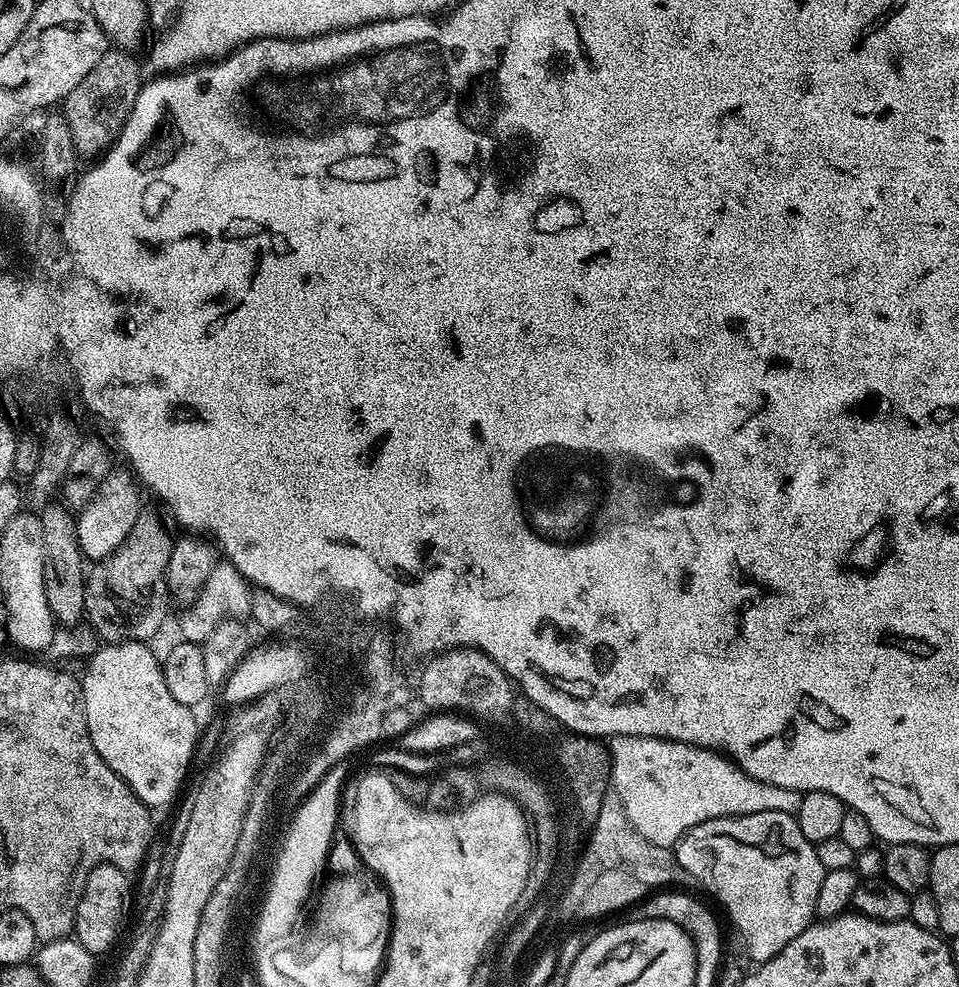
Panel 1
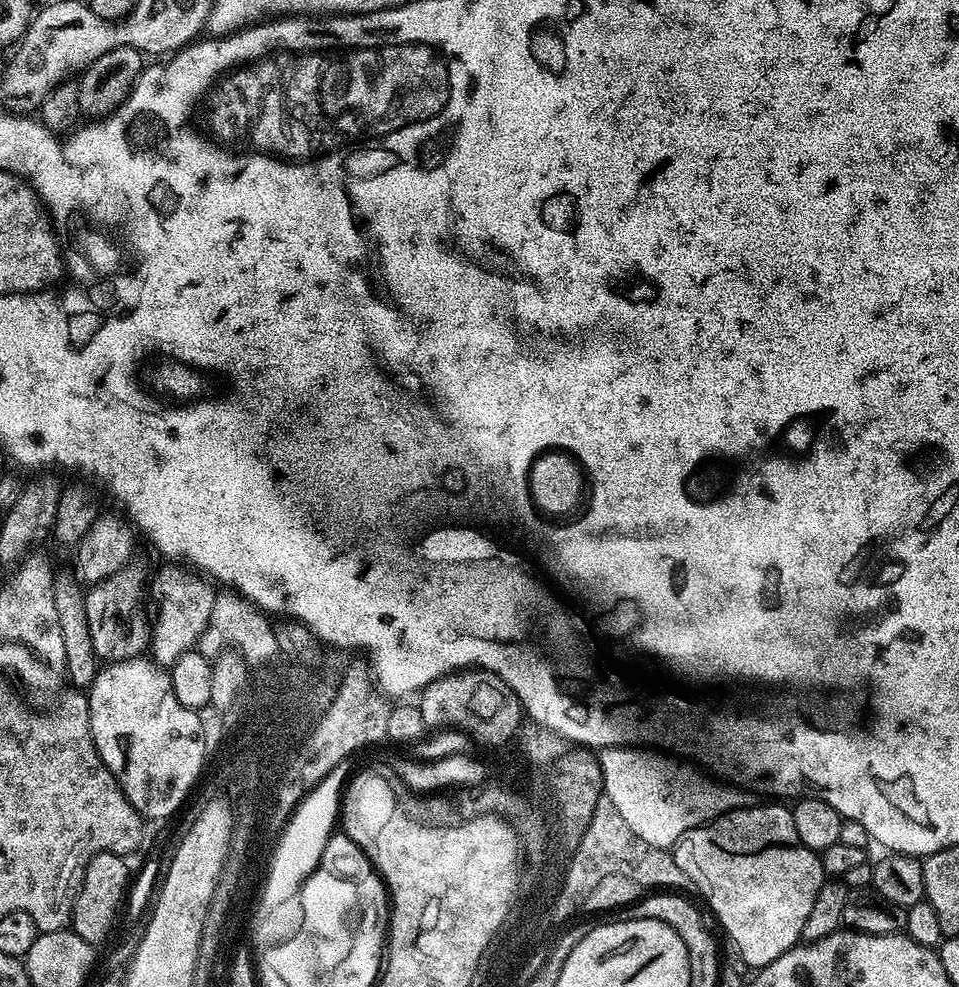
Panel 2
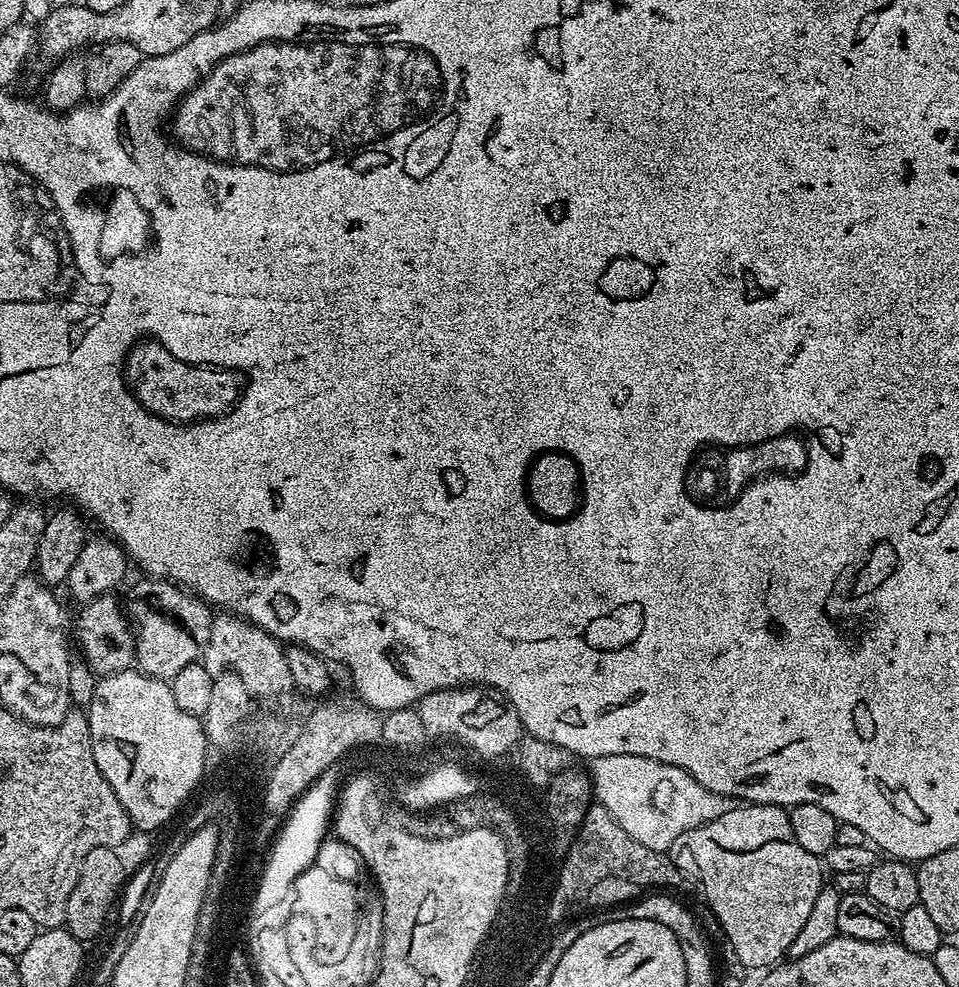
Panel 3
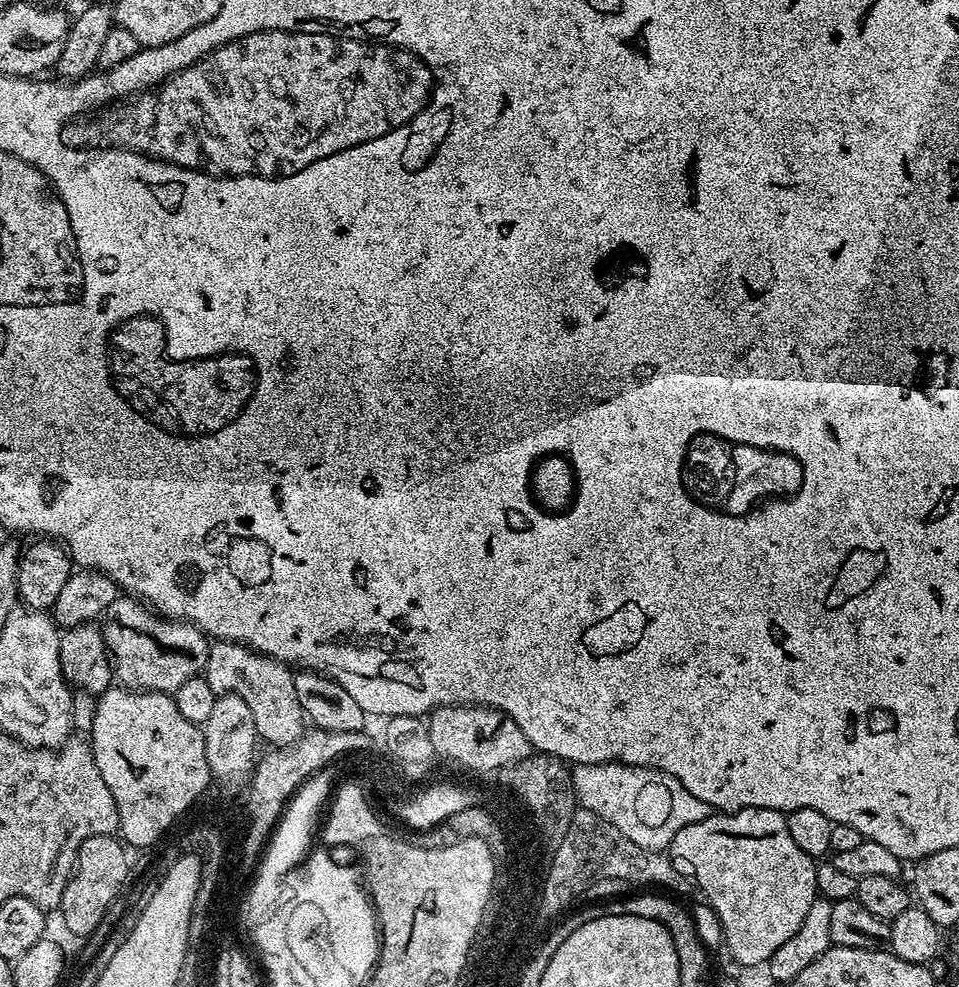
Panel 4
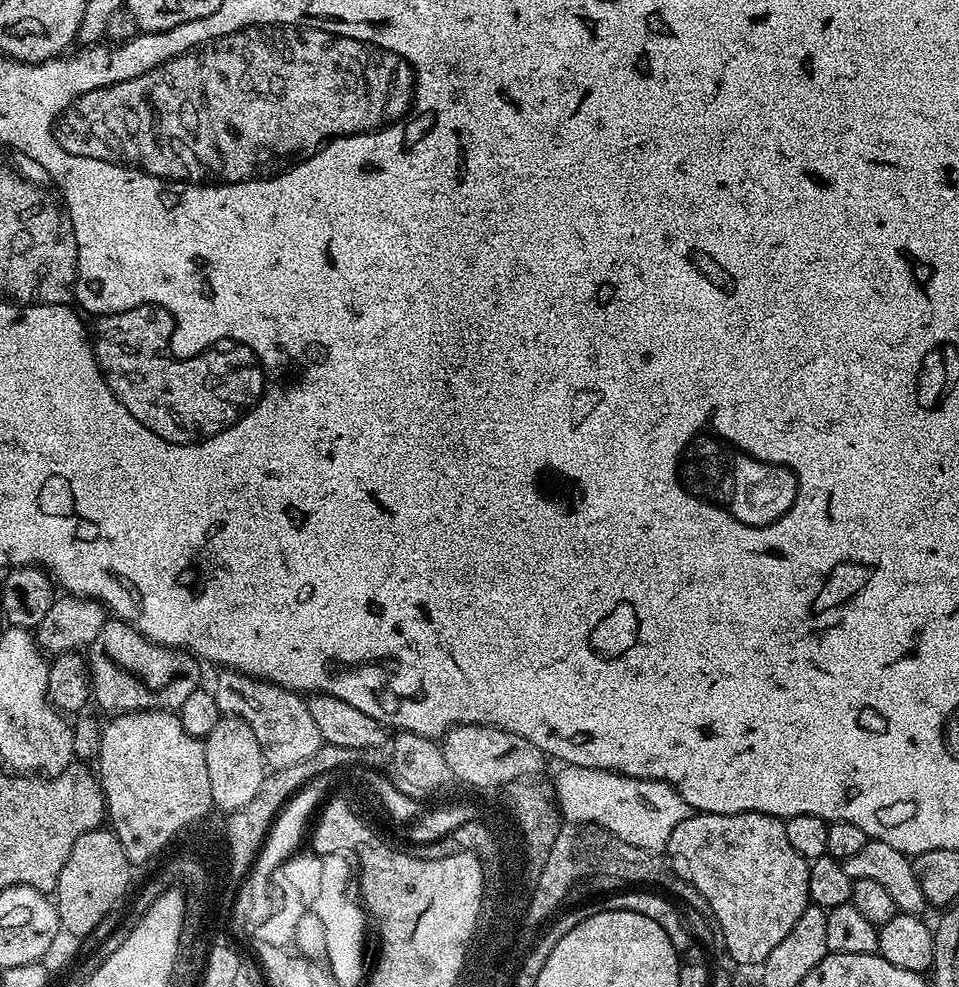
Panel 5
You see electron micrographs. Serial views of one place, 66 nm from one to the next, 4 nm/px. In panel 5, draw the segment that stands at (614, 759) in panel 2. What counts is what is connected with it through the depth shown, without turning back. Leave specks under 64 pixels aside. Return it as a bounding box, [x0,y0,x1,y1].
[554,764,690,853]

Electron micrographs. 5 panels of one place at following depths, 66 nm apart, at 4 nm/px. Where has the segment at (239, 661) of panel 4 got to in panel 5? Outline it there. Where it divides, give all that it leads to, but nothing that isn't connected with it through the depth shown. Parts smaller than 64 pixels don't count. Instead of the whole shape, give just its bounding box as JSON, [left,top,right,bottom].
[211,670,322,769]

